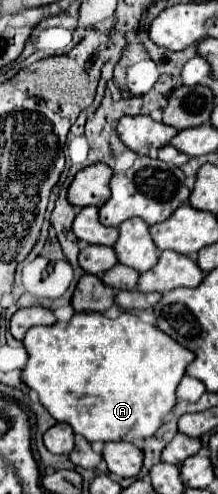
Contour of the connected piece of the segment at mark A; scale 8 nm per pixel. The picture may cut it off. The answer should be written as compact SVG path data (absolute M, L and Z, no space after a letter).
M123 311L119 317L115 319L109 319L101 313L75 313L73 319L69 323L55 323L51 327L31 327L25 337L23 337L23 345L29 353L29 361L21 373L21 381L39 395L39 401L41 405L51 413L51 417L57 421L57 423L67 423L73 427L73 433L77 435L83 435L89 443L93 441L133 441L133 439L145 439L145 437L151 437L155 435L155 431L161 427L161 419L175 407L175 389L181 381L181 377L185 375L185 367L193 361L193 353L181 345L175 345L175 341L171 337L167 337L163 331L159 331L155 325L149 325L149 323L143 323L139 321L133 313L127 313Z

